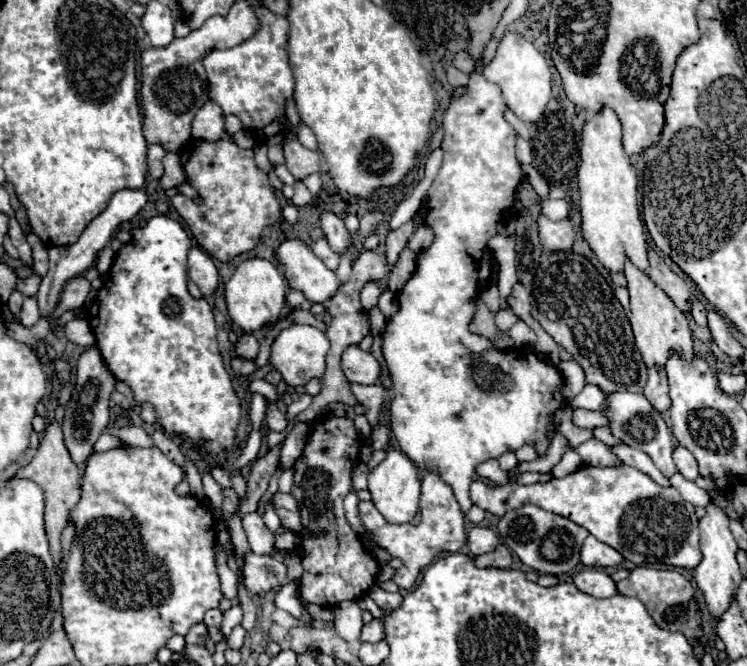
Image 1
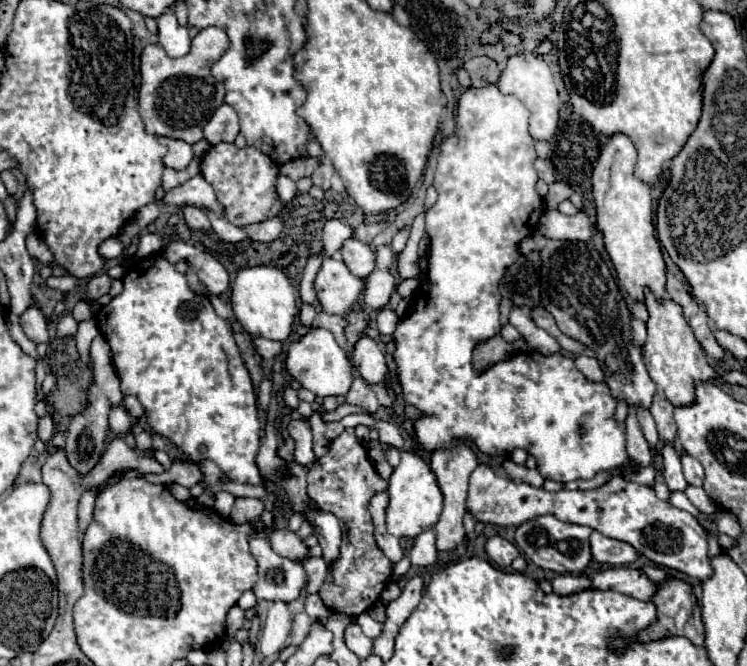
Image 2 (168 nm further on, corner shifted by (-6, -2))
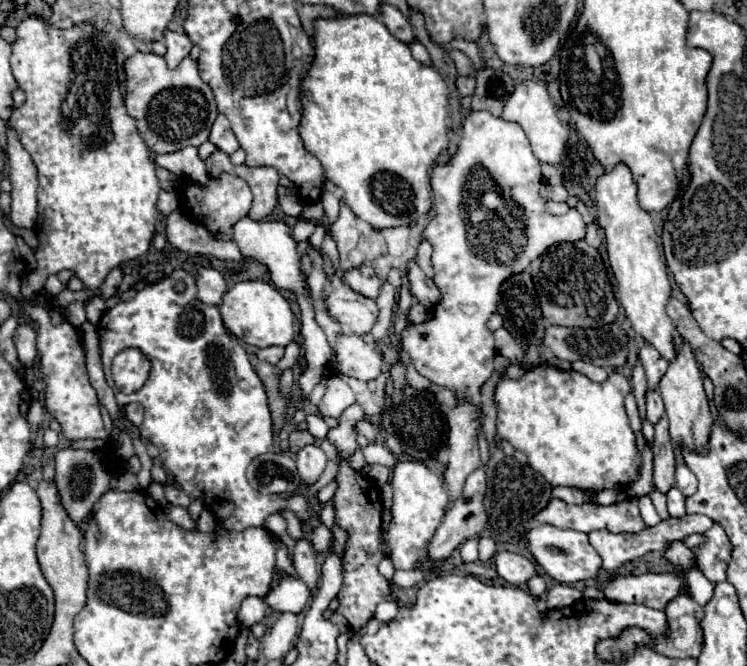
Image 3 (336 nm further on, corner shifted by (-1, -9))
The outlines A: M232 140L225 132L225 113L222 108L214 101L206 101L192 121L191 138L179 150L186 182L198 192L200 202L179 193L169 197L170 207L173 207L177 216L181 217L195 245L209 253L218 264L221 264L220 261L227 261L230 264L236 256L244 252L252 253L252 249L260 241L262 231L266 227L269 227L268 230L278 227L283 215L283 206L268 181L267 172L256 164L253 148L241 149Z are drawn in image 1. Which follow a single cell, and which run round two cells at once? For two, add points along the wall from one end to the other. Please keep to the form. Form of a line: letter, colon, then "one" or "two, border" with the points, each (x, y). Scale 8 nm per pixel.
A: two, border (226, 135), (216, 140), (191, 138)

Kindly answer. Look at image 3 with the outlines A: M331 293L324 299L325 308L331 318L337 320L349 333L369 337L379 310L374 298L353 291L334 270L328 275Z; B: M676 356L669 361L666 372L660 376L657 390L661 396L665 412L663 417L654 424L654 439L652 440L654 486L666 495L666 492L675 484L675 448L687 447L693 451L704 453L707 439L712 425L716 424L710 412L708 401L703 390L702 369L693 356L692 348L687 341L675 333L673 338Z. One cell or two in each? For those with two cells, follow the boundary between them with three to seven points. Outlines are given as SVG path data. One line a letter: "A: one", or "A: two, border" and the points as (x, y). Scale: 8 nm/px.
A: one
B: two, border (665, 414), (669, 426), (669, 435), (675, 447)

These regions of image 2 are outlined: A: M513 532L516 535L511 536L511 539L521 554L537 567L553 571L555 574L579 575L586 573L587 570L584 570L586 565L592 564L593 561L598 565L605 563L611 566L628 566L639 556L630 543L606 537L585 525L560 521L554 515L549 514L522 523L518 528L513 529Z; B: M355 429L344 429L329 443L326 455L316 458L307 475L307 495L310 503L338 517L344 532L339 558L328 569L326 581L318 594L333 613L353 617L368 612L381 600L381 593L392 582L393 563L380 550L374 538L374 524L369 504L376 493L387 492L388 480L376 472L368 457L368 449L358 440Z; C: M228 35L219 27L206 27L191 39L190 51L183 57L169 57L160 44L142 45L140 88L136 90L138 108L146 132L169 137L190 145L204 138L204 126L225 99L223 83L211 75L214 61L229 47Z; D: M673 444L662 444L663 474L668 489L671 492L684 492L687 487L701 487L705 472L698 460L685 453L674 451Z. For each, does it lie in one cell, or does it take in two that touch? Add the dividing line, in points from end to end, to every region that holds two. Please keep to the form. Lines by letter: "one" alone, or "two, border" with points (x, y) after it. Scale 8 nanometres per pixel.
A: two, border (592, 529), (588, 539), (593, 560)
B: one
C: one
D: two, border (680, 453), (682, 474), (689, 484)

